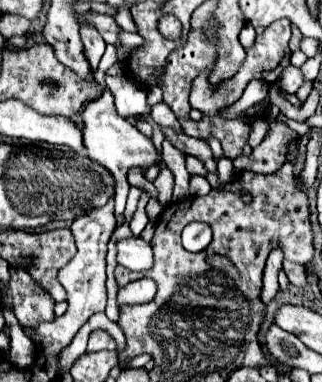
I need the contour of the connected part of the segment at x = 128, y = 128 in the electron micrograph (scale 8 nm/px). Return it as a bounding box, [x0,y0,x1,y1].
[82,44,156,215]

